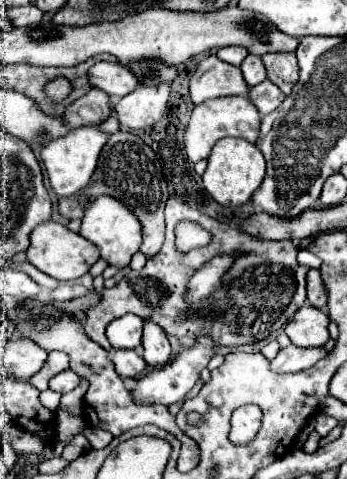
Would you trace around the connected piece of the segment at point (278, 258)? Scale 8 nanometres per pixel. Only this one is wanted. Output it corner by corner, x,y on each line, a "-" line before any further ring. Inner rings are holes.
171,196
165,204
165,220
169,220
169,230
159,254
147,260
145,268
137,272
129,272
121,282
113,288
105,288
101,300
87,310
85,332
91,340
95,340
105,350
111,350
111,344
105,336
105,328
109,322
117,320
123,314
139,314
143,320
151,320
167,336
175,338
197,338
209,336
219,346
243,346
255,344
269,338
275,330
283,328
289,322
289,308
301,308
305,302
305,276
309,272
307,266
297,262
299,246
293,240
261,240
243,232
237,226
229,226
217,222
199,210
189,208
183,200
-
173,218
193,218
205,230
213,234
213,240
207,248
191,250
181,254
173,248
-
215,256
235,256
231,266
231,282
223,282
219,290
215,290
205,306
205,312
189,312
189,304
185,302
187,284
191,276
211,258
-
139,282
145,282
139,286
-
149,294
149,298
141,298

